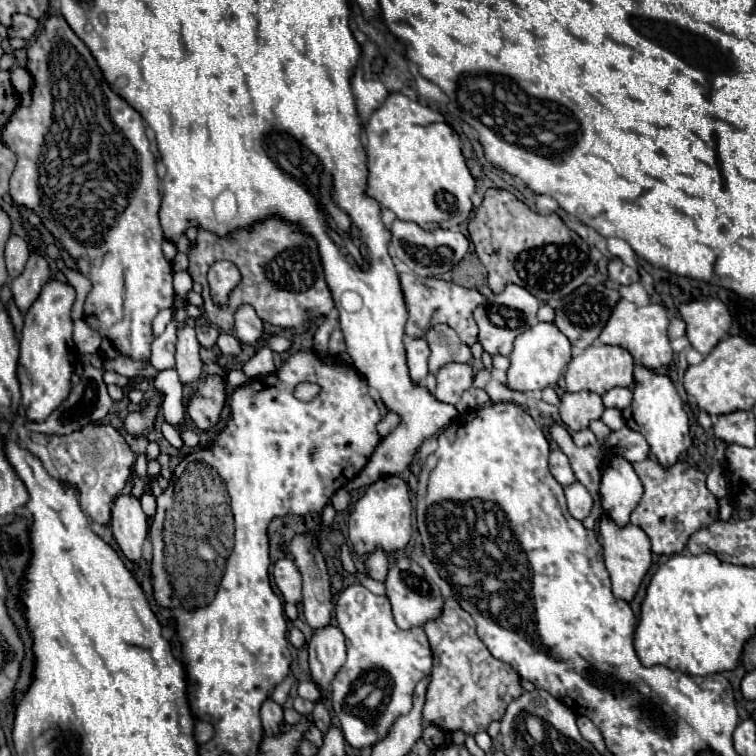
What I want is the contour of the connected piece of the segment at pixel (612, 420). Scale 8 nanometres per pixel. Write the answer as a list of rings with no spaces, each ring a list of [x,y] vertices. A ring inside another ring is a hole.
[[[605,409],[601,421],[609,427],[609,429],[621,429],[625,423],[623,423],[623,417],[621,417],[621,411],[619,409]]]

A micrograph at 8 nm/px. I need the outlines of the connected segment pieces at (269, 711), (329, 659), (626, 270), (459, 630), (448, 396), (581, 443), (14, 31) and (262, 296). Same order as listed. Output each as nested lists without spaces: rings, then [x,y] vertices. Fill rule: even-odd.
[[[267,699],[261,707],[261,721],[265,735],[281,735],[279,725],[283,723],[283,709],[273,699]]]
[[[327,625],[313,633],[307,651],[311,677],[321,689],[321,701],[325,701],[327,691],[331,689],[331,679],[345,663],[345,637],[335,625]]]
[[[621,259],[609,261],[609,279],[617,285],[631,285],[639,281],[639,273],[633,267],[627,267]]]
[[[447,599],[443,615],[429,621],[423,629],[433,651],[433,673],[427,689],[427,703],[423,707],[423,719],[445,731],[463,731],[465,735],[487,731],[489,723],[499,721],[505,715],[507,705],[523,693],[519,675],[507,663],[489,653],[477,637],[475,621],[455,599]]]
[[[447,363],[439,373],[437,373],[437,391],[435,399],[443,403],[459,403],[463,391],[471,389],[473,385],[473,373],[471,367],[465,363]]]
[[[581,429],[577,433],[573,433],[573,441],[577,447],[587,447],[587,445],[597,445],[595,435],[589,429]]]
[[[13,15],[11,25],[7,27],[7,35],[27,41],[27,39],[31,39],[35,35],[37,25],[39,25],[39,21],[29,17],[29,15]]]
[[[271,217],[251,231],[235,231],[229,237],[217,237],[205,229],[199,229],[195,247],[189,247],[189,273],[193,281],[203,285],[203,311],[207,319],[221,331],[233,329],[233,315],[241,305],[251,305],[255,313],[273,327],[301,329],[305,321],[327,315],[333,309],[331,291],[323,277],[317,243],[299,231],[297,225],[285,223],[279,217]],[[227,259],[241,271],[241,283],[231,293],[225,309],[219,309],[211,301],[207,271],[215,261]]]

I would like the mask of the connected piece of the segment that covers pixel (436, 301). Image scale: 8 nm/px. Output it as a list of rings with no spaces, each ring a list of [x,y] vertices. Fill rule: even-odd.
[[[401,273],[399,279],[401,279],[401,287],[409,311],[407,329],[405,329],[407,335],[423,337],[429,331],[429,327],[437,323],[445,323],[453,331],[457,331],[457,335],[463,339],[463,343],[467,343],[467,347],[477,343],[477,325],[473,321],[473,311],[475,307],[485,303],[485,297],[479,291],[463,289],[455,283],[447,283],[441,279],[419,279],[413,273]]]

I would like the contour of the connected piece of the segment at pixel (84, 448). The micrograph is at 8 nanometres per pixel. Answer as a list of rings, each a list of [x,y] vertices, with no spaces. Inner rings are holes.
[[[16,417],[11,427],[11,437],[19,439],[21,445],[25,444],[35,457],[39,457],[51,477],[59,479],[65,485],[75,485],[83,513],[91,521],[107,525],[111,519],[111,503],[133,473],[135,455],[125,439],[111,425],[87,425],[83,431],[71,433],[67,437],[45,437],[28,432],[24,427],[25,422],[24,418]]]

